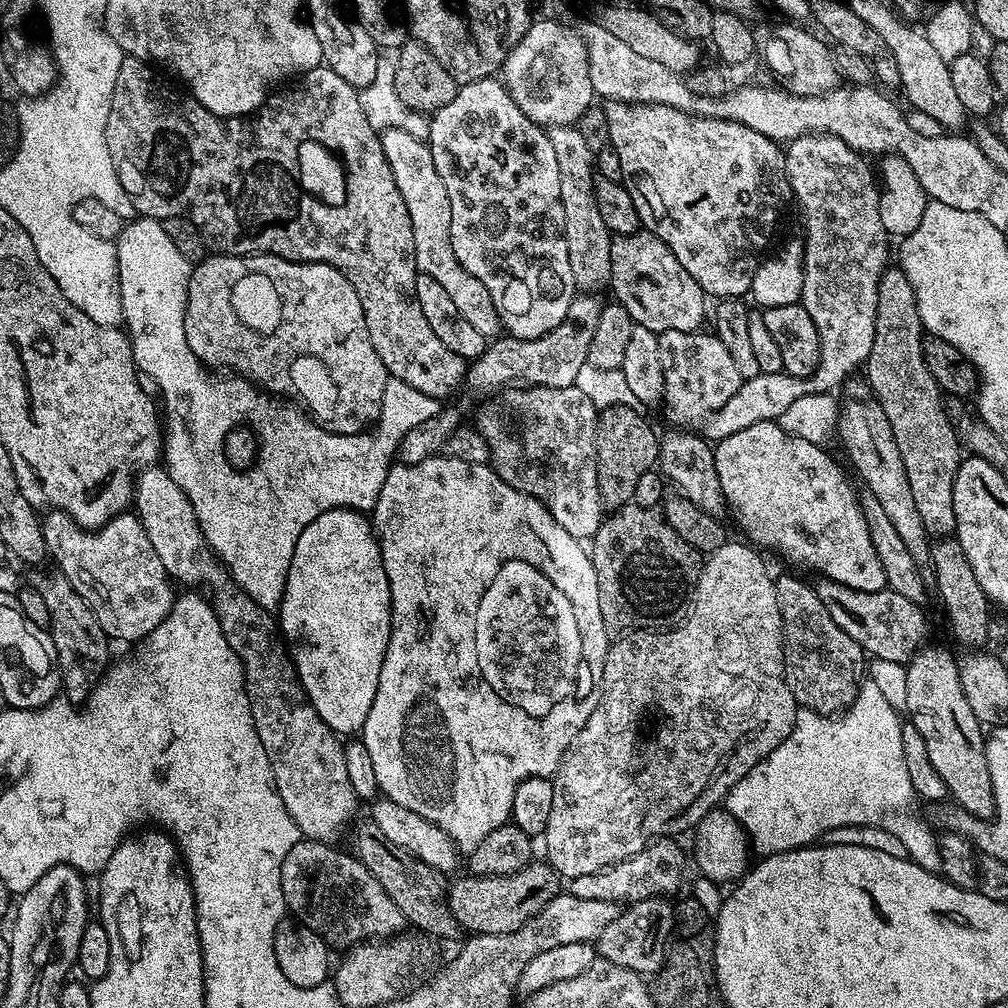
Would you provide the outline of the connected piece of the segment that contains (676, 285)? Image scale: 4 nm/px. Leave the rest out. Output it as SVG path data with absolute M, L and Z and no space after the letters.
M641 230L634 234L615 237L610 246L610 289L614 295L615 303L621 304L630 314L633 324L646 326L646 330L657 334L666 330L682 330L694 332L701 327L704 320L704 300L706 293L700 289L698 282L686 274L686 266L674 258L674 254L658 237L647 230Z

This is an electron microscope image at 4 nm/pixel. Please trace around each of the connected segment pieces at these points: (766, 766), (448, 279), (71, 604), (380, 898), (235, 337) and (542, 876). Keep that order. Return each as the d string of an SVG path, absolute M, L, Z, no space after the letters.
M868 679L861 683L851 706L837 715L824 716L821 712L800 708L790 734L758 766L751 768L726 797L726 809L744 828L751 851L763 858L815 845L828 830L839 827L880 827L902 842L907 859L939 873L937 835L932 834L912 809L918 797L914 786L910 786L906 758L902 758L901 723L902 716L892 709L887 694Z
M385 128L379 137L386 162L394 174L394 182L402 194L402 202L406 202L406 210L410 214L417 273L439 282L454 302L458 314L462 314L462 318L466 318L466 322L470 322L478 334L486 338L495 337L502 325L498 310L494 310L494 298L490 298L490 290L486 290L486 286L482 286L482 282L478 282L478 278L464 270L462 262L454 258L454 246L450 246L450 198L442 178L438 178L438 170L434 170L434 158L427 143L397 128Z
M36 570L30 580L31 587L38 590L38 594L42 594L42 599L46 602L46 607L50 610L50 622L47 631L54 642L54 650L56 651L56 661L60 667L60 682L62 685L63 695L70 703L80 706L87 701L88 696L96 687L97 680L104 675L109 667L108 660L108 644L109 637L105 636L102 626L98 626L98 618L94 618L94 614L90 610L90 606L83 598L74 590L74 586L70 586L68 581L59 570L51 570L52 572L40 572L44 570Z
M302 838L292 847L290 854L282 862L282 894L287 911L292 912L300 924L310 931L316 932L325 943L333 949L347 950L365 942L379 942L385 938L395 937L403 928L406 921L402 910L390 902L390 894L382 890L378 878L366 870L366 866L347 851L339 852L336 846L322 840Z
M271 254L209 255L193 267L192 276L189 278L188 301L185 304L185 332L190 349L209 369L227 370L229 373L239 374L253 382L268 380L269 386L273 388L271 391L281 392L284 396L294 395L296 388L301 387L300 396L308 403L307 415L327 432L352 436L356 432L365 431L369 426L375 425L380 418L382 398L386 390L386 382L390 377L382 358L378 358L378 350L374 350L374 342L370 342L370 334L366 330L366 314L362 314L362 302L358 302L358 293L354 290L354 286L350 286L350 282L330 265L300 264L297 260L283 260Z
M533 862L514 874L501 876L473 876L464 874L461 880L451 881L446 892L446 903L452 916L460 923L461 929L469 933L510 934L518 930L542 906L546 906L561 891L562 880L547 862Z

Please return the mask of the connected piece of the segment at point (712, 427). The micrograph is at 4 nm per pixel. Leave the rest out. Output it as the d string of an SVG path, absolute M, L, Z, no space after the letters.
M809 134L807 136L799 136L796 140L791 141L787 145L784 153L784 161L786 162L786 174L788 175L788 187L794 200L800 203L800 212L804 215L804 236L802 235L802 243L804 246L804 269L802 270L802 294L800 295L800 303L804 305L804 309L810 314L810 318L814 318L814 326L818 326L818 338L820 339L820 364L816 367L816 371L811 376L805 378L802 376L790 376L787 372L775 372L774 374L761 374L743 381L738 390L738 394L734 394L734 398L730 398L730 402L726 402L726 406L722 406L718 411L713 412L711 416L703 421L702 435L705 440L715 442L726 438L730 434L736 434L738 430L746 430L746 426L754 426L758 422L779 421L780 415L798 398L802 398L811 392L832 392L836 387L843 385L849 379L856 367L863 365L867 361L870 354L870 346L874 346L874 330L876 329L876 311L878 310L878 282L882 278L885 268L889 267L888 260L888 242L890 235L882 226L882 219L879 213L879 196L880 189L878 187L877 177L868 169L868 164L863 155L855 152L850 146L846 146L846 142L842 142L842 138L830 136L827 134Z

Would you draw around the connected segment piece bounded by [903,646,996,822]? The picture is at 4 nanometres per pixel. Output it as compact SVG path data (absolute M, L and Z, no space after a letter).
M921 647L903 669L907 719L922 734L926 754L930 754L930 762L946 784L949 797L956 799L955 807L980 820L991 821L996 814L996 803L986 766L985 729L974 710L970 710L970 702L966 702L957 657L944 648L928 647Z

